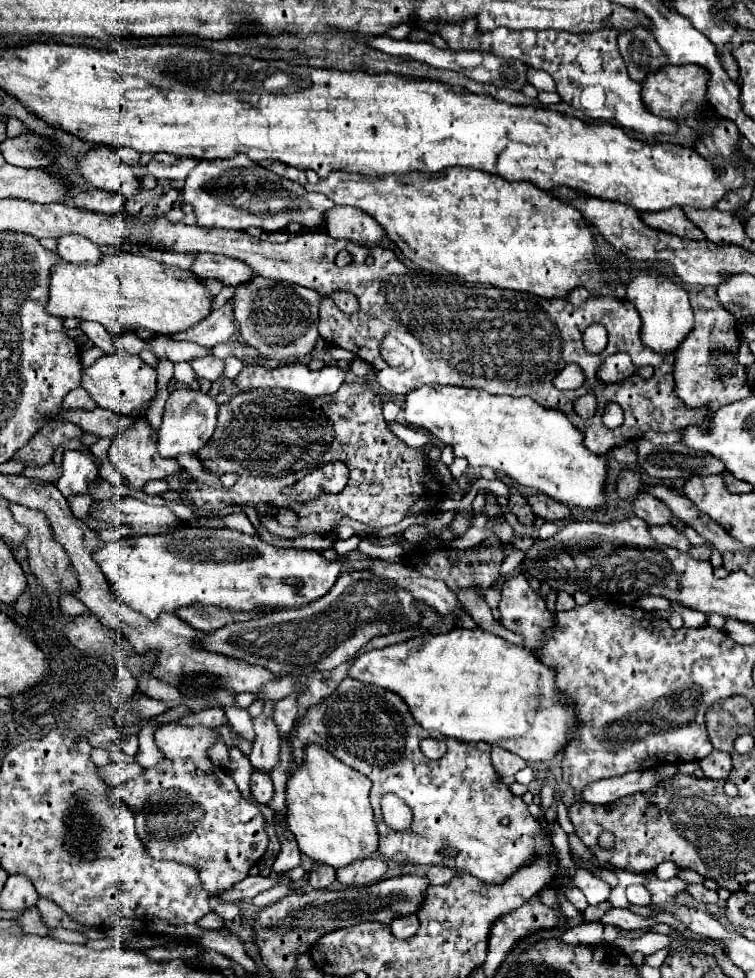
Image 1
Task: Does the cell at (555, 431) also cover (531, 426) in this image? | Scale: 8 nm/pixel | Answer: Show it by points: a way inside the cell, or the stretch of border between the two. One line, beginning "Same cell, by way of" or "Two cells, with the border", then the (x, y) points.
Same cell, by way of (543, 431)

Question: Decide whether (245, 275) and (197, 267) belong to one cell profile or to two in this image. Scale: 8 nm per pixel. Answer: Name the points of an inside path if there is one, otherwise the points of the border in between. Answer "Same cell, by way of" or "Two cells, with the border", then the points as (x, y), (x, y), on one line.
Same cell, by way of (221, 268)

